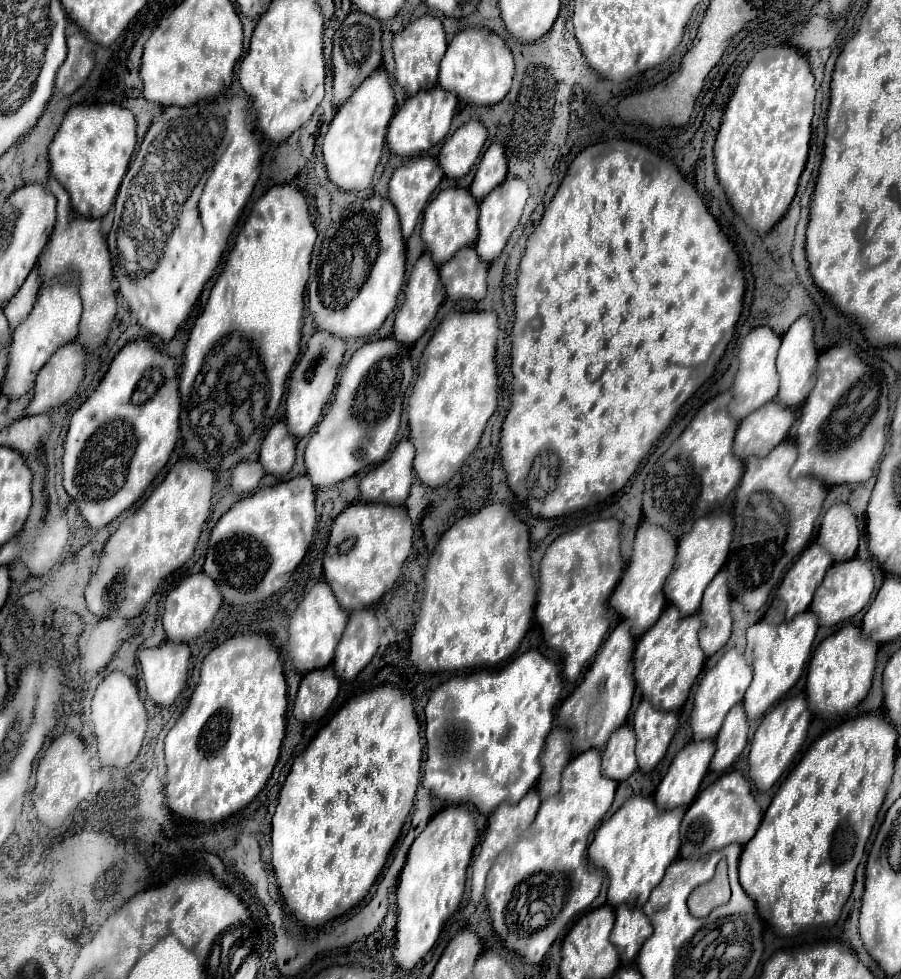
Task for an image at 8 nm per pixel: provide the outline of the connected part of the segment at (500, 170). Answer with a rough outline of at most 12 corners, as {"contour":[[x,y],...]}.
{"contour":[[492,143],[470,185],[482,201],[506,177],[504,147]]}

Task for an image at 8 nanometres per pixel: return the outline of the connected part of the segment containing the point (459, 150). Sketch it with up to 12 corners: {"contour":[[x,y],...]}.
{"contour":[[468,121],[438,153],[446,177],[464,177],[488,131]]}

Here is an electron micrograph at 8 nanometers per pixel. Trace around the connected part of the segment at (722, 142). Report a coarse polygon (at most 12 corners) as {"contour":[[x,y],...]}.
{"contour":[[766,47],[722,115],[714,165],[768,233],[804,171],[814,75]]}

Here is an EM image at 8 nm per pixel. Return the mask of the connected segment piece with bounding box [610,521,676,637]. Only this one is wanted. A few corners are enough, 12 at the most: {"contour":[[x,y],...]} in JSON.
{"contour":[[642,521],[610,607],[634,637],[658,621],[676,541]]}

